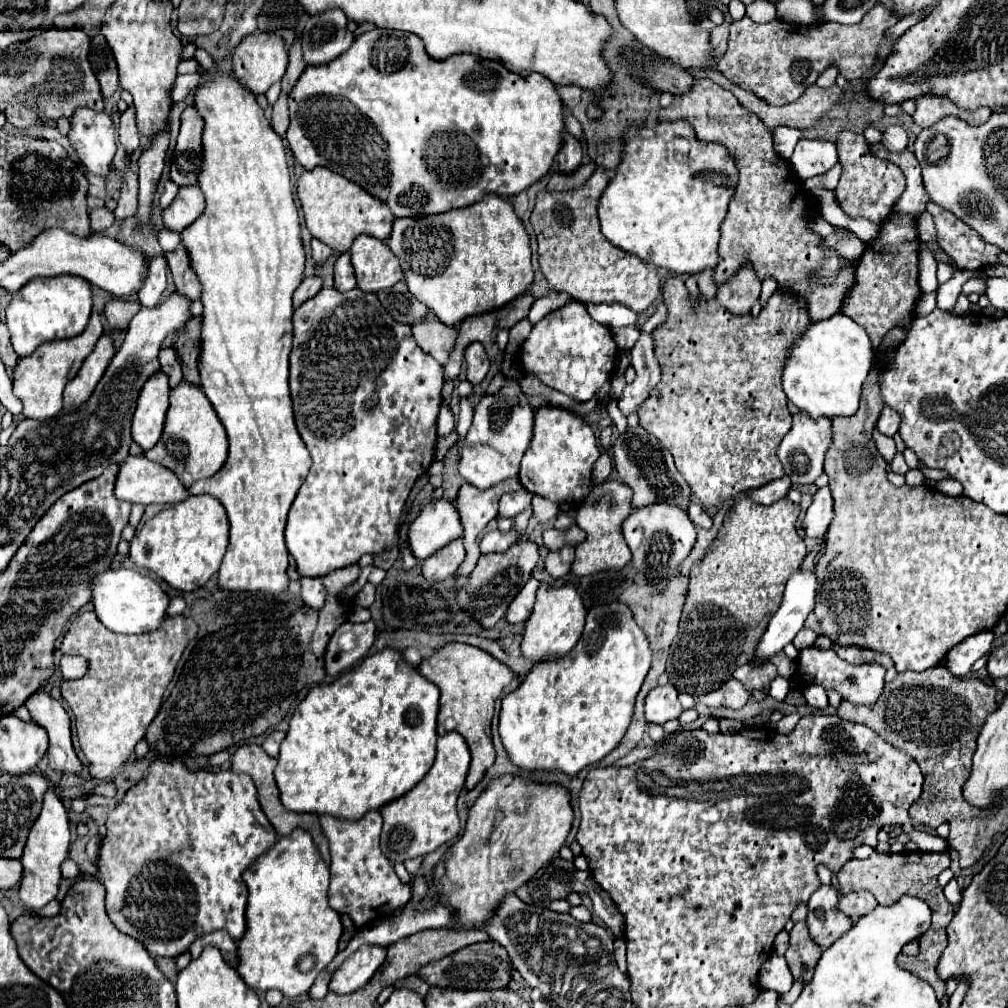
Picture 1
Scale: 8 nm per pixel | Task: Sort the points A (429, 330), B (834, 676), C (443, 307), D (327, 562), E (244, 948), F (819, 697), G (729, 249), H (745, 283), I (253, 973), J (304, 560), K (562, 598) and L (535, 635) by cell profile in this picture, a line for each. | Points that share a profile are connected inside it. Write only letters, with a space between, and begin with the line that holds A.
A
B
C
D J
E I
F
G
H
K L

